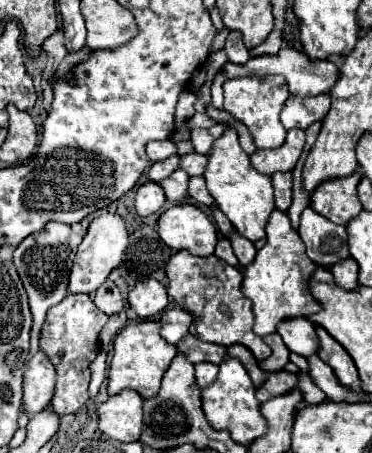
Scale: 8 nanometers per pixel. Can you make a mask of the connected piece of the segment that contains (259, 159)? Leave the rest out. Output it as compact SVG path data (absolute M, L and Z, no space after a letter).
M289 129L287 139L281 147L273 149L273 151L255 151L251 155L251 165L265 175L277 173L277 171L291 171L295 167L295 163L301 157L305 145L305 131L301 129Z

